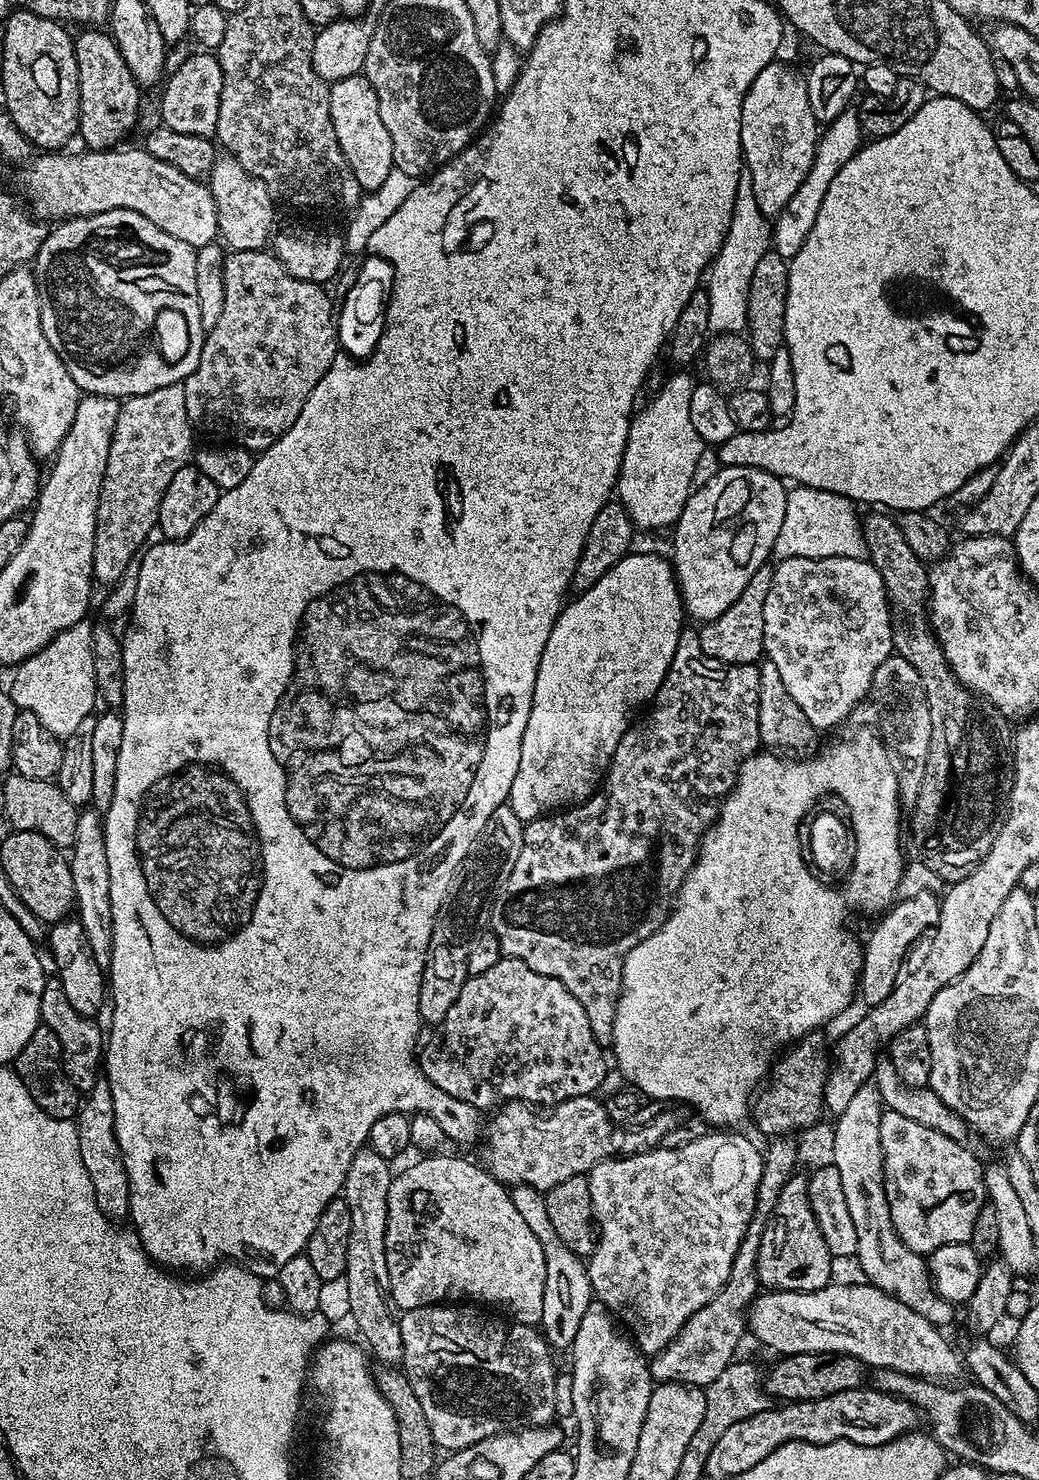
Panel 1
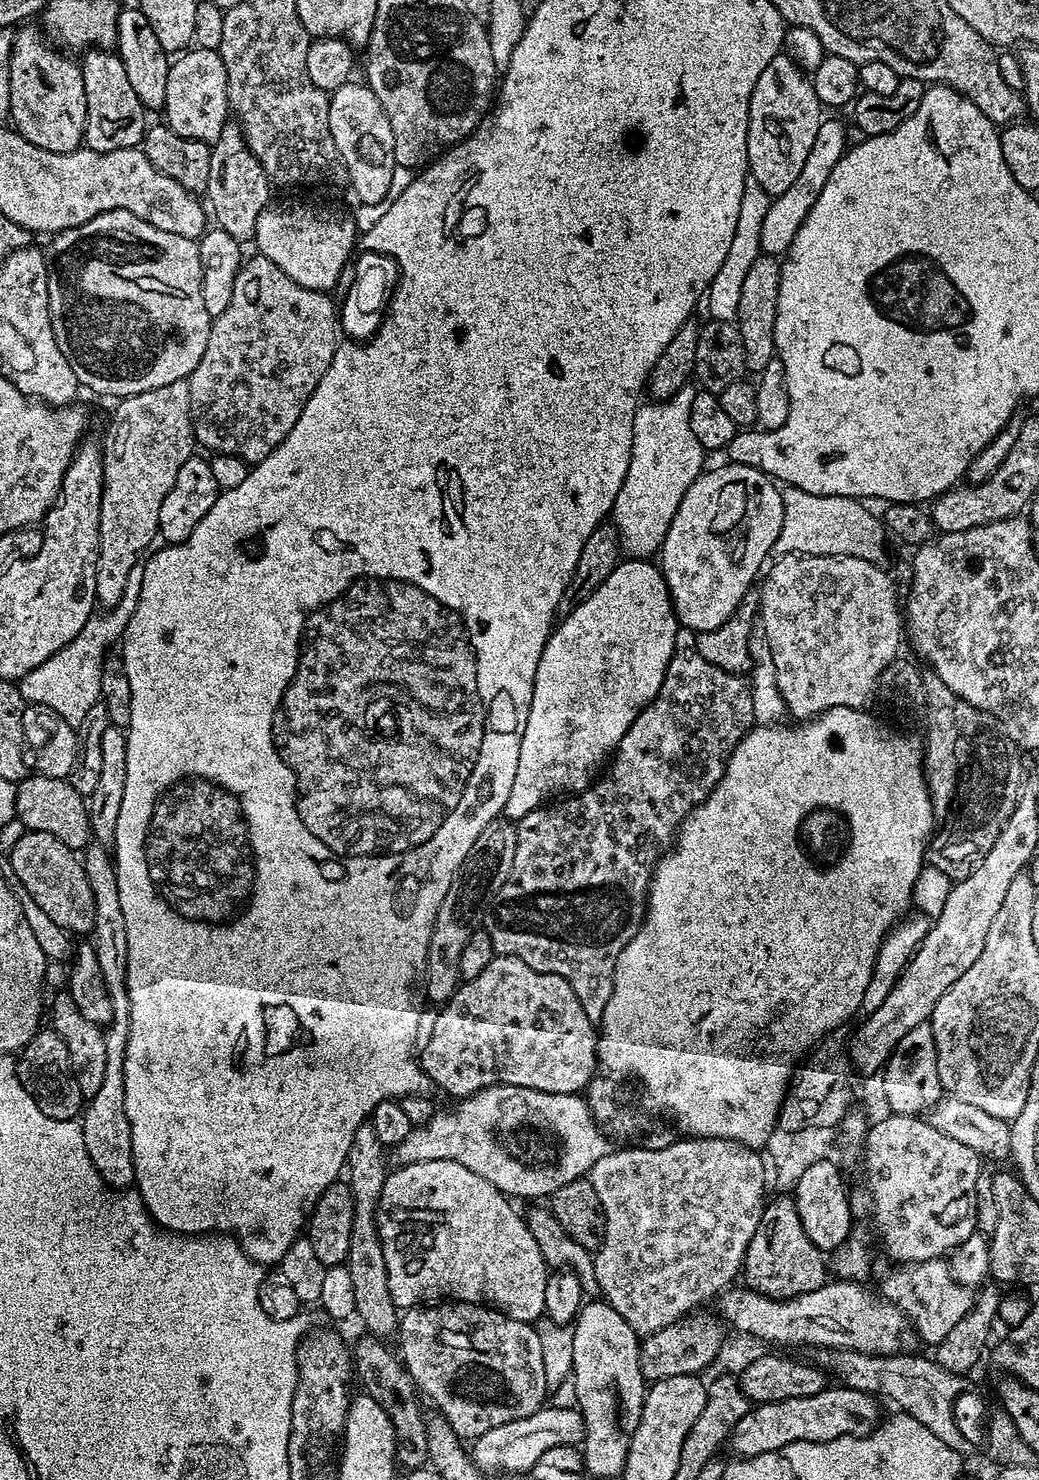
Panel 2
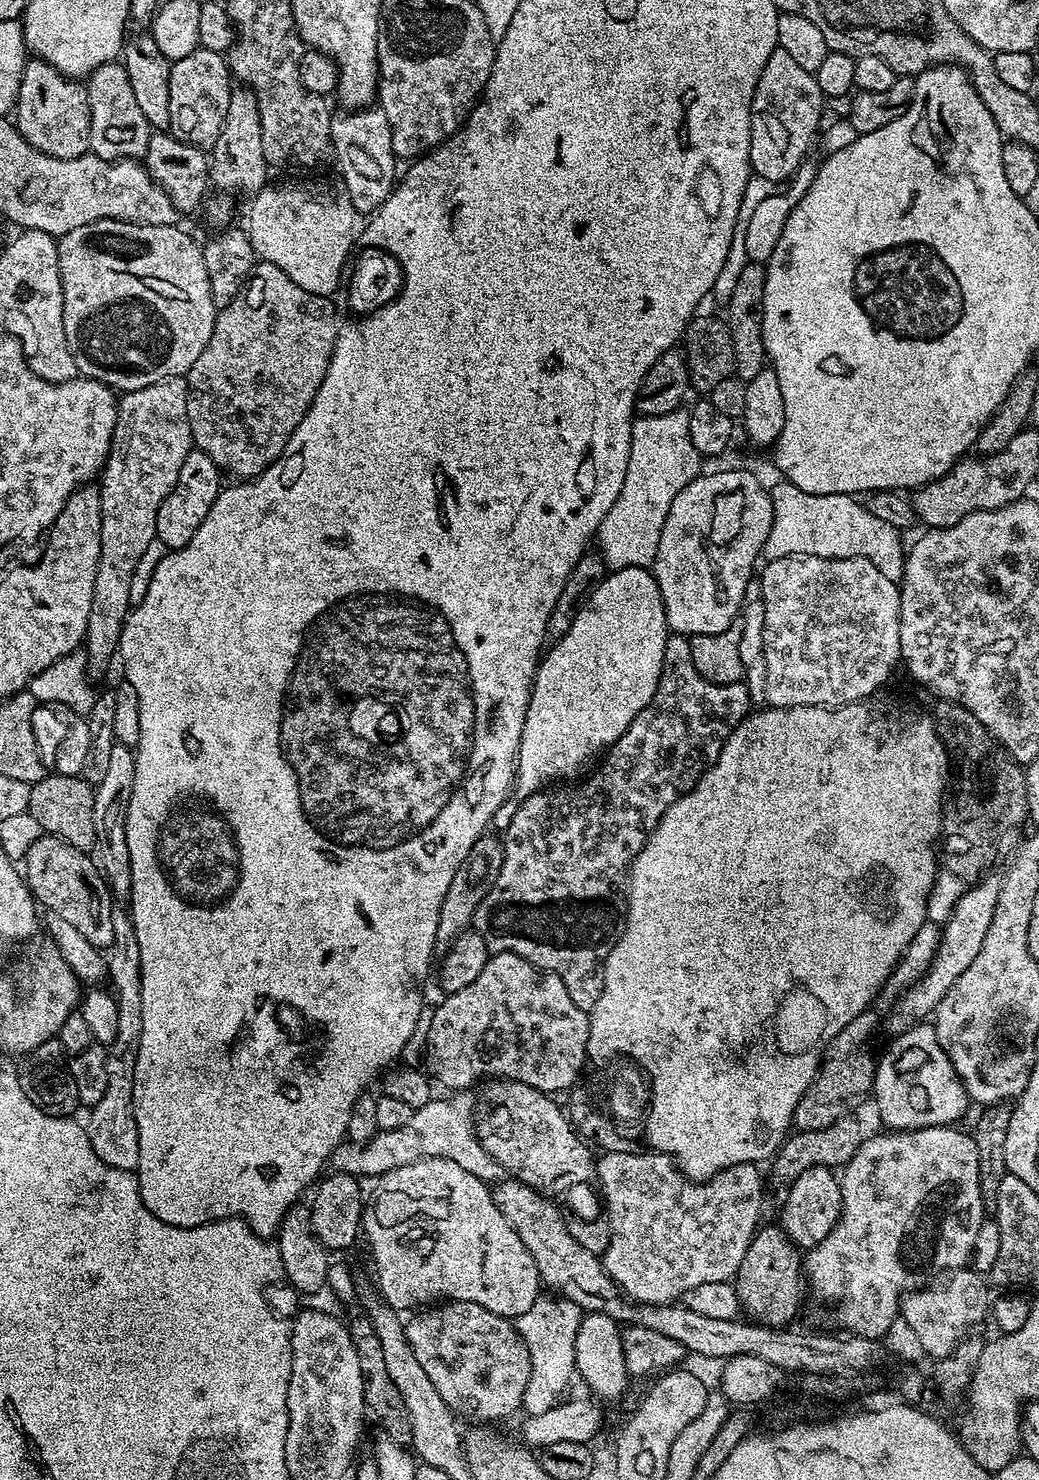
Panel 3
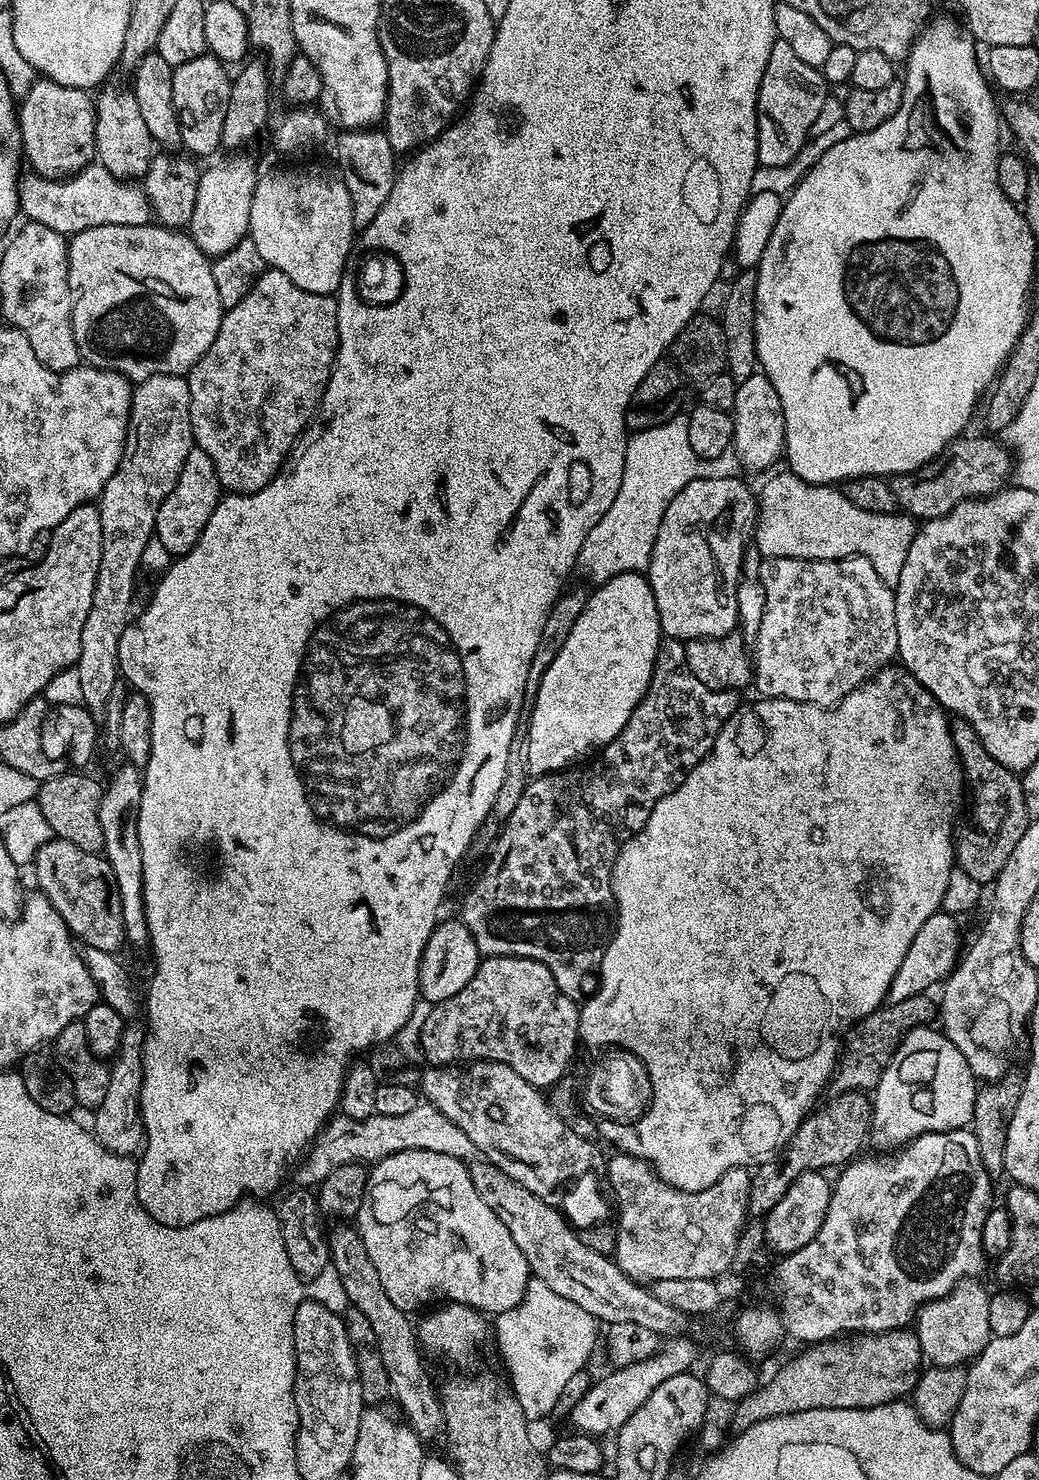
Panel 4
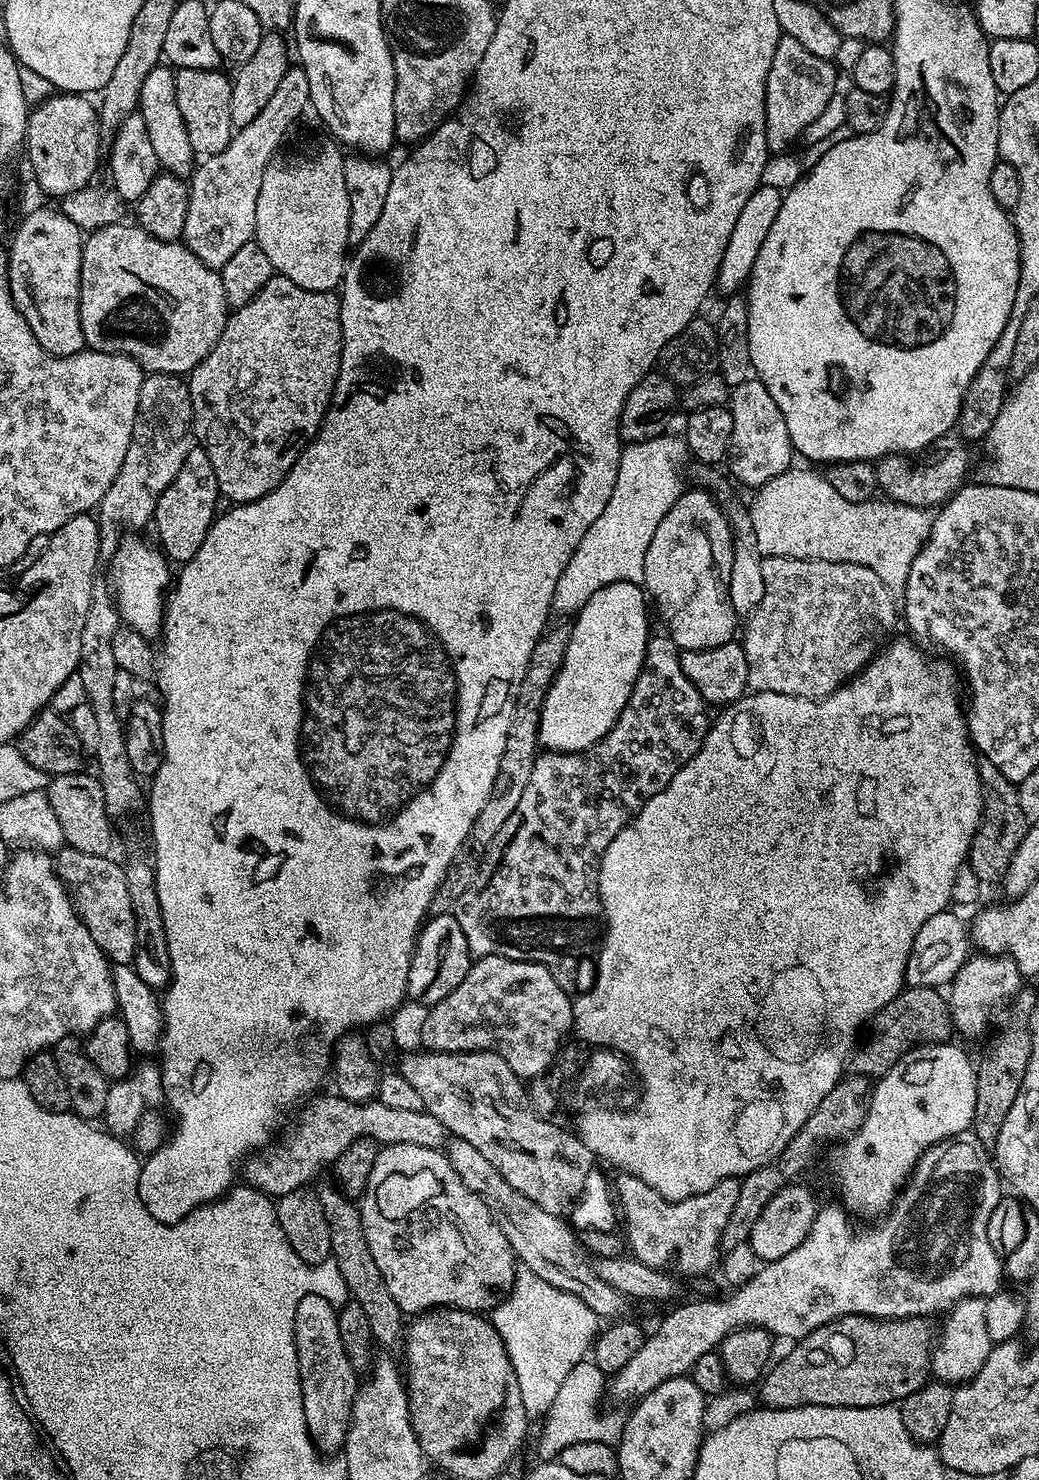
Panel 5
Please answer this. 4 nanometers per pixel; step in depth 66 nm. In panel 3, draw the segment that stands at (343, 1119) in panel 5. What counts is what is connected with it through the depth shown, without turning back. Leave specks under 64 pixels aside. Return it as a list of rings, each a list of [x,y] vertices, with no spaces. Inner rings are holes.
[[[431,1098],[424,1106],[415,1109],[410,1122],[398,1130],[377,1131],[376,1135],[363,1142],[345,1142],[332,1151],[330,1168],[332,1172],[345,1172],[357,1178],[375,1178],[396,1170],[398,1166],[408,1166],[426,1158],[446,1158],[470,1170],[474,1178],[485,1182],[496,1182],[501,1179],[502,1169],[482,1146],[476,1136],[474,1112],[468,1109],[464,1100],[438,1100]]]

